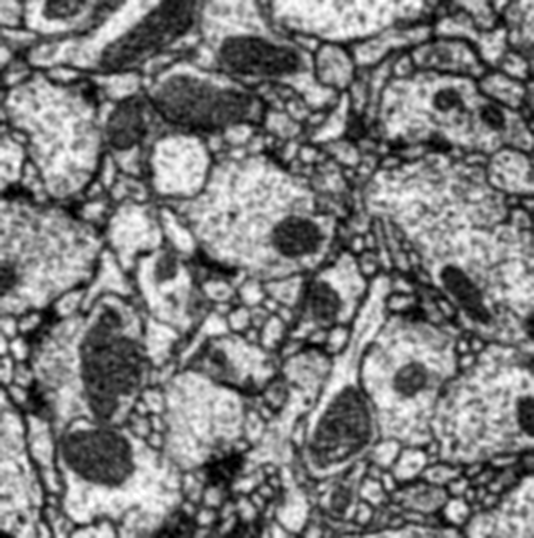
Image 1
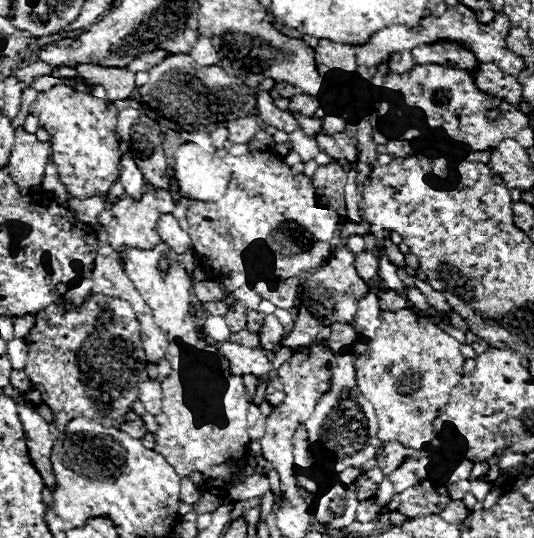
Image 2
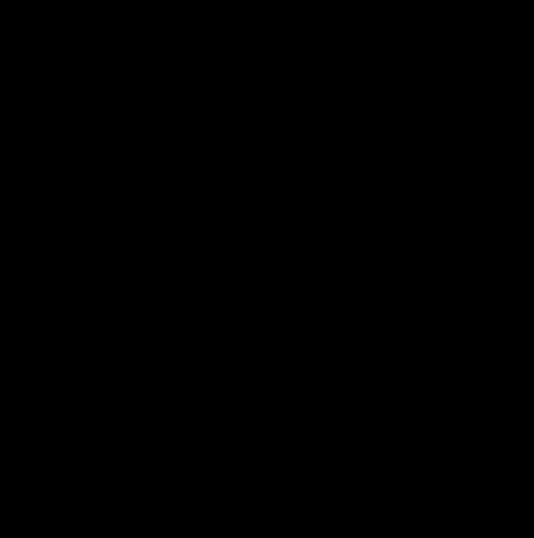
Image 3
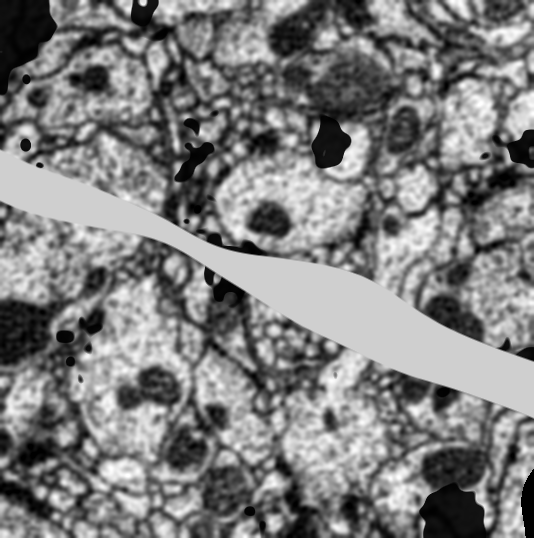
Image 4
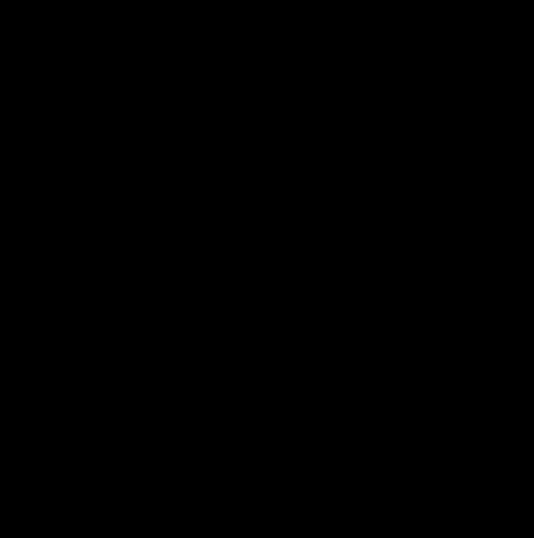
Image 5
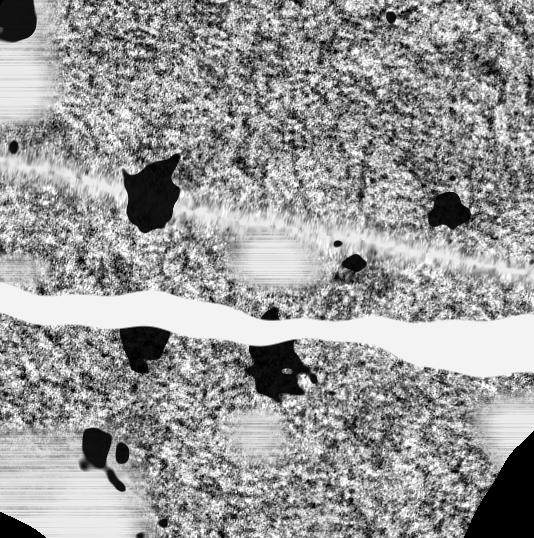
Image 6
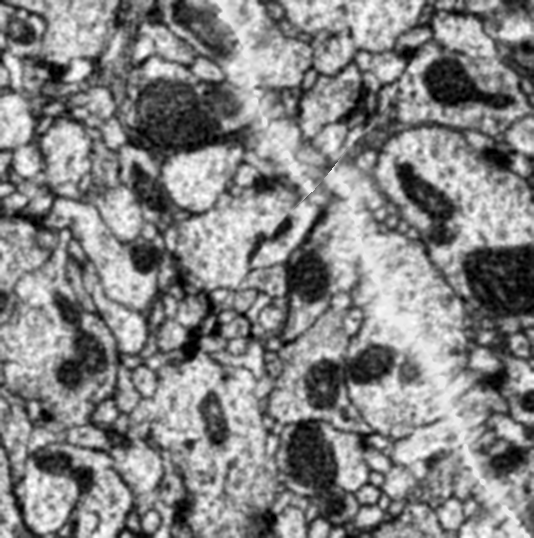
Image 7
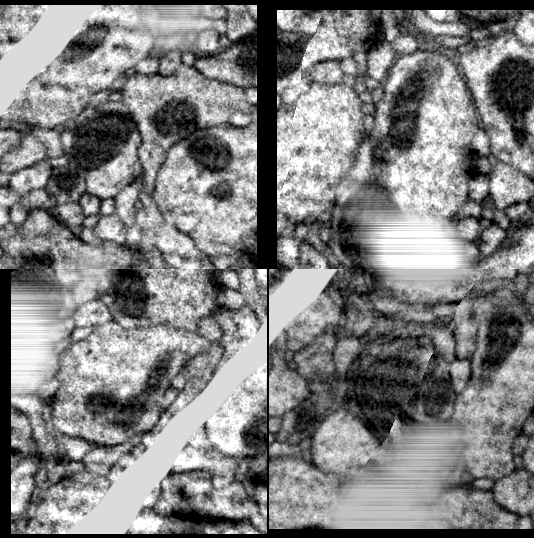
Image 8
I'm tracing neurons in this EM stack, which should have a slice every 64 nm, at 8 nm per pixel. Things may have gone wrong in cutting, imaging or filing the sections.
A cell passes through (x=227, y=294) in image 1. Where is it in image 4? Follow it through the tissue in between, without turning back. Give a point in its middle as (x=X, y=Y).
(x=358, y=259)

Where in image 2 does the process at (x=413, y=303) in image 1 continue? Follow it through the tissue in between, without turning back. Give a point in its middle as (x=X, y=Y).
(x=391, y=301)

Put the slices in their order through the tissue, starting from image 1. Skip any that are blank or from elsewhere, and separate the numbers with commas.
1, 2, 4, 6, 7, 8

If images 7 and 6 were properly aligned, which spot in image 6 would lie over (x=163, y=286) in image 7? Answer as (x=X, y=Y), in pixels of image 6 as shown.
(x=347, y=302)

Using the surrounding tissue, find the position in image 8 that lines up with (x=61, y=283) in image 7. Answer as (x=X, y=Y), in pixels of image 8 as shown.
(x=181, y=359)

